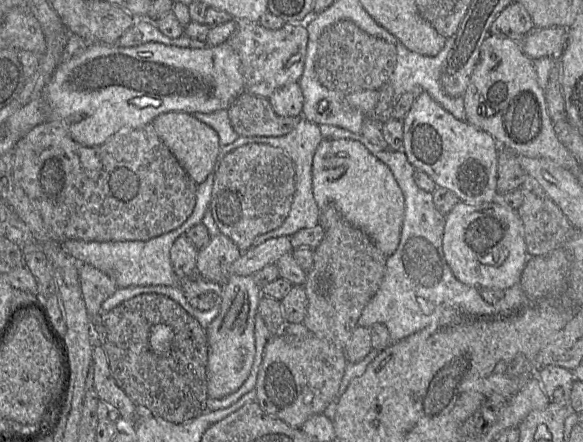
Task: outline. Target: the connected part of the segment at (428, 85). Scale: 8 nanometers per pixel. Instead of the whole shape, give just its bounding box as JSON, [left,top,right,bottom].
[390,34,467,121]

